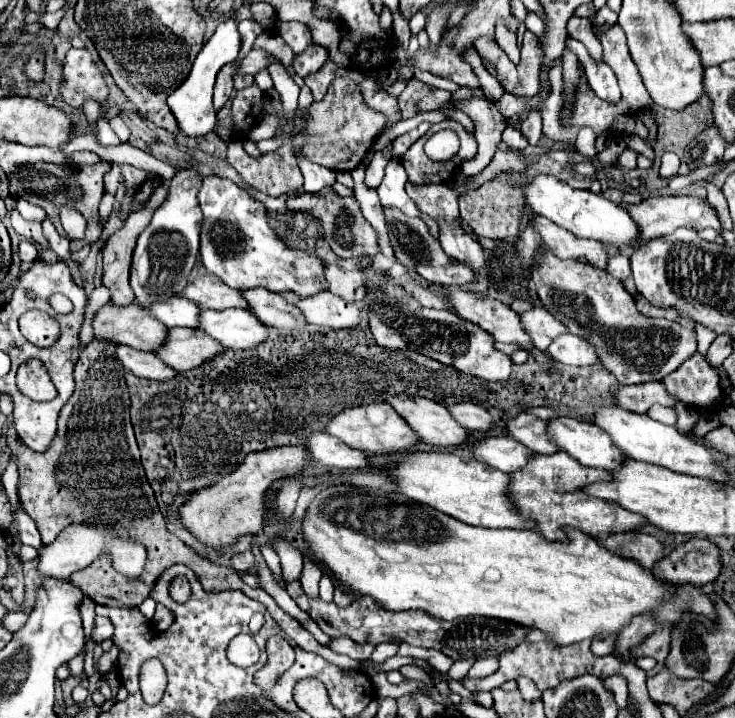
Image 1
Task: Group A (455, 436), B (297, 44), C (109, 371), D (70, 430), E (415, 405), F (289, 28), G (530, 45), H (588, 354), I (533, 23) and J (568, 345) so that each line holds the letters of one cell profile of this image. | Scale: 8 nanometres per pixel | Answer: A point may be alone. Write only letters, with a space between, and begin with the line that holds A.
A E
B F
C D
G
H J
I

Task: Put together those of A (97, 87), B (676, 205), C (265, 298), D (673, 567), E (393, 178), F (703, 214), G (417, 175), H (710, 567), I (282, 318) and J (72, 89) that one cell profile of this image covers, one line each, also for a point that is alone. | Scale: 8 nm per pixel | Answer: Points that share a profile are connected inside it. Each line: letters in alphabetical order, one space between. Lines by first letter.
A J
B F
C I
D H
E
G

